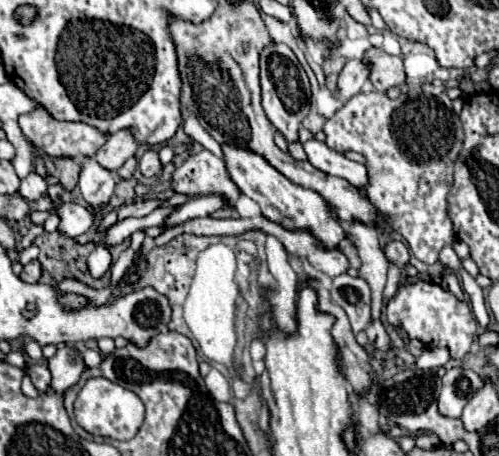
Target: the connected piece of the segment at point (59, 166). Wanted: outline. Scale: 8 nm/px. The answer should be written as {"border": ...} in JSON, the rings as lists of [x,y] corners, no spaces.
{"border":[[[37,156],[35,160],[35,170],[39,172],[39,168],[45,168],[47,174],[55,176],[59,180],[59,184],[65,188],[65,190],[75,190],[77,182],[79,182],[79,172],[81,172],[81,166],[75,158],[65,158],[65,160],[59,160],[59,158],[49,158],[49,156]]]}

